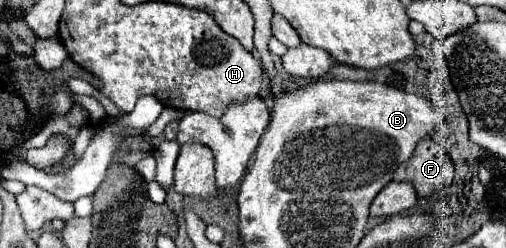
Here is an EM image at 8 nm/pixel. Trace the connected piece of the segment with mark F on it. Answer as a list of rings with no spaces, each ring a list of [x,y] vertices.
[[[427,136],[415,146],[411,158],[395,170],[393,180],[413,182],[419,196],[427,198],[429,194],[451,186],[453,162],[449,154]]]

